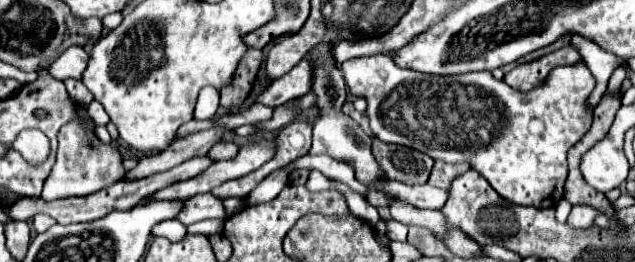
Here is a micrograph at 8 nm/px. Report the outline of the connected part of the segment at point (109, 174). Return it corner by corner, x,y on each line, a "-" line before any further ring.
78,105
78,113
90,121
90,129
84,131
84,127
76,121
66,123
60,133
58,133
58,155
56,155
56,165
50,173
50,177
44,183
42,199
54,201
54,199
64,199
64,197
80,197
80,195
90,195
94,191
100,191
116,181
122,179
126,173
122,167
120,153
116,145
104,145
96,135
94,135
94,123
86,113
86,105

